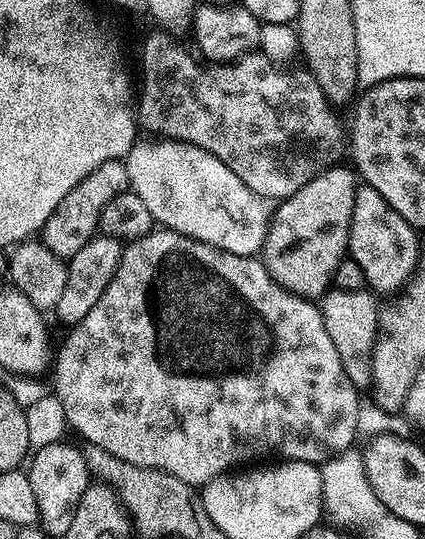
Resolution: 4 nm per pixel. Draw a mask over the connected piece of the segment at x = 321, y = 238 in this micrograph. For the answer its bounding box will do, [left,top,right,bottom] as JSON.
[260,163,359,299]

